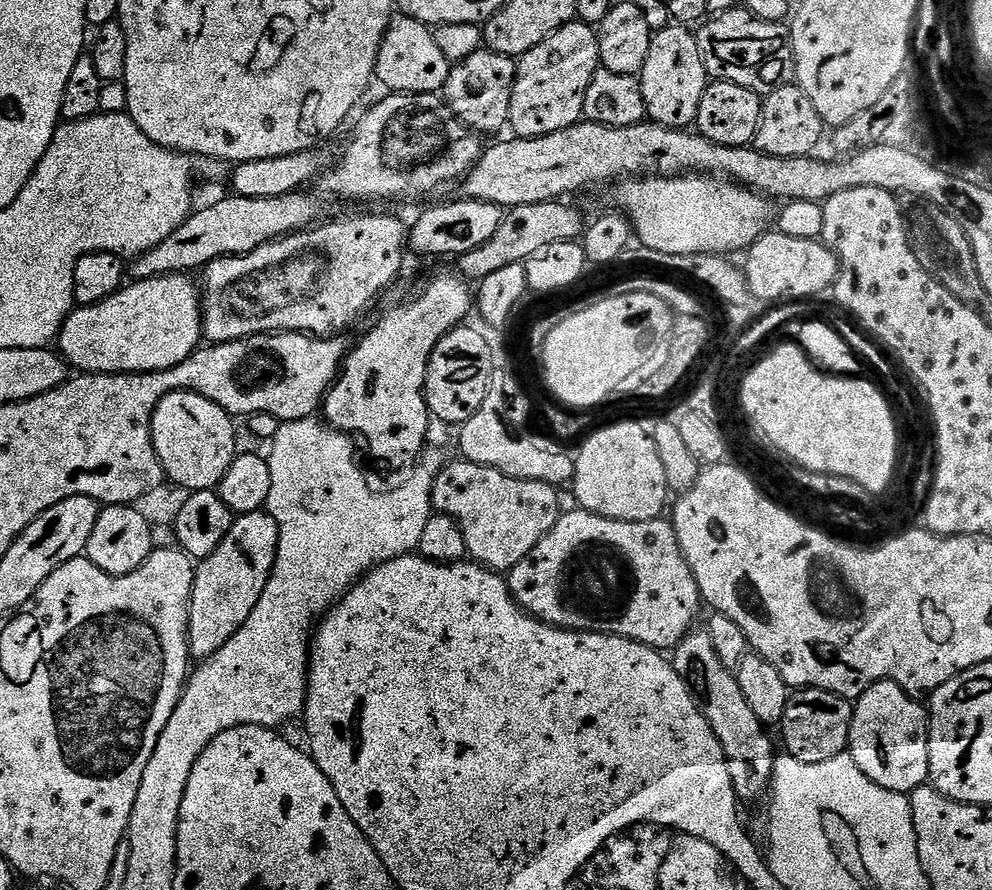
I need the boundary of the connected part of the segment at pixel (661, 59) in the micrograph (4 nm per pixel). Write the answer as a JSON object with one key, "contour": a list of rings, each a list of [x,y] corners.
{"contour":[[[669,26],[655,33],[650,54],[646,54],[646,62],[638,75],[642,98],[646,98],[647,119],[651,123],[681,130],[691,129],[695,125],[710,77],[704,65],[702,50],[696,41],[696,32],[691,27]]]}

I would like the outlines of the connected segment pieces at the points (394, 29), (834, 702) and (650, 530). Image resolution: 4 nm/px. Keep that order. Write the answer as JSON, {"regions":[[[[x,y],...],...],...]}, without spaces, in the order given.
{"regions":[[[[403,14],[393,15],[376,63],[375,79],[381,80],[392,94],[401,92],[439,93],[448,80],[450,61],[438,47],[435,31],[429,25]]],[[[821,688],[796,690],[788,697],[786,714],[778,726],[784,739],[783,751],[800,764],[821,764],[835,756],[845,755],[848,735],[852,729],[853,701],[835,696]]],[[[583,510],[563,513],[560,521],[550,530],[550,534],[546,534],[546,538],[542,538],[542,542],[538,542],[538,546],[534,546],[534,550],[530,550],[530,554],[526,554],[526,558],[522,558],[522,562],[518,562],[518,566],[514,566],[511,572],[507,573],[506,579],[508,590],[516,599],[516,603],[544,624],[553,624],[556,628],[568,628],[572,632],[604,632],[607,636],[621,636],[627,640],[637,640],[638,643],[657,650],[672,650],[676,645],[681,644],[685,636],[693,631],[695,624],[692,623],[695,622],[700,608],[702,609],[698,582],[682,554],[676,532],[671,523],[664,518],[646,522],[626,522],[625,520],[611,520]]]]}

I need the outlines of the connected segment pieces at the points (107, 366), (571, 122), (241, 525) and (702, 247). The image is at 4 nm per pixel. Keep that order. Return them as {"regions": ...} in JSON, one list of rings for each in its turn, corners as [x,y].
{"regions":[[[[188,274],[138,280],[97,304],[73,307],[58,337],[58,351],[80,374],[135,374],[170,370],[192,357],[202,344],[202,292]]],[[[579,22],[564,24],[562,30],[550,34],[546,42],[538,42],[534,50],[519,57],[514,90],[510,96],[510,118],[508,119],[511,131],[516,131],[513,133],[519,139],[529,140],[546,134],[554,134],[558,130],[566,130],[584,120],[584,103],[586,90],[590,87],[590,78],[594,78],[594,74],[602,67],[596,34],[597,29],[590,24]]],[[[266,510],[241,512],[235,517],[229,533],[218,544],[218,550],[195,565],[192,605],[188,611],[188,651],[197,661],[207,660],[222,646],[226,646],[226,642],[230,642],[230,638],[234,638],[238,630],[242,630],[242,622],[250,618],[254,606],[258,606],[258,598],[262,598],[262,590],[266,590],[266,582],[274,570],[277,554],[278,522],[274,522],[274,518]]],[[[685,174],[683,176],[646,176],[643,178],[624,178],[615,185],[616,188],[616,204],[621,213],[626,214],[627,219],[632,225],[632,230],[635,239],[639,241],[645,248],[652,251],[661,252],[662,254],[736,254],[741,250],[751,248],[753,242],[770,228],[770,216],[768,220],[768,204],[769,201],[765,197],[755,193],[750,188],[745,188],[744,185],[735,183],[727,178],[721,178],[711,174]]]]}

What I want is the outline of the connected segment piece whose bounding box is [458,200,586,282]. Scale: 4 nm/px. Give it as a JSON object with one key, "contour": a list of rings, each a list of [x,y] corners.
{"contour":[[[547,200],[541,204],[507,209],[498,231],[487,242],[482,242],[478,250],[470,250],[470,254],[459,257],[459,275],[469,282],[482,281],[494,274],[494,270],[502,270],[511,264],[523,264],[530,258],[530,254],[542,250],[542,246],[567,240],[579,241],[583,237],[585,227],[586,219],[584,220],[583,214],[578,209],[571,208],[568,202],[560,200]]]}

